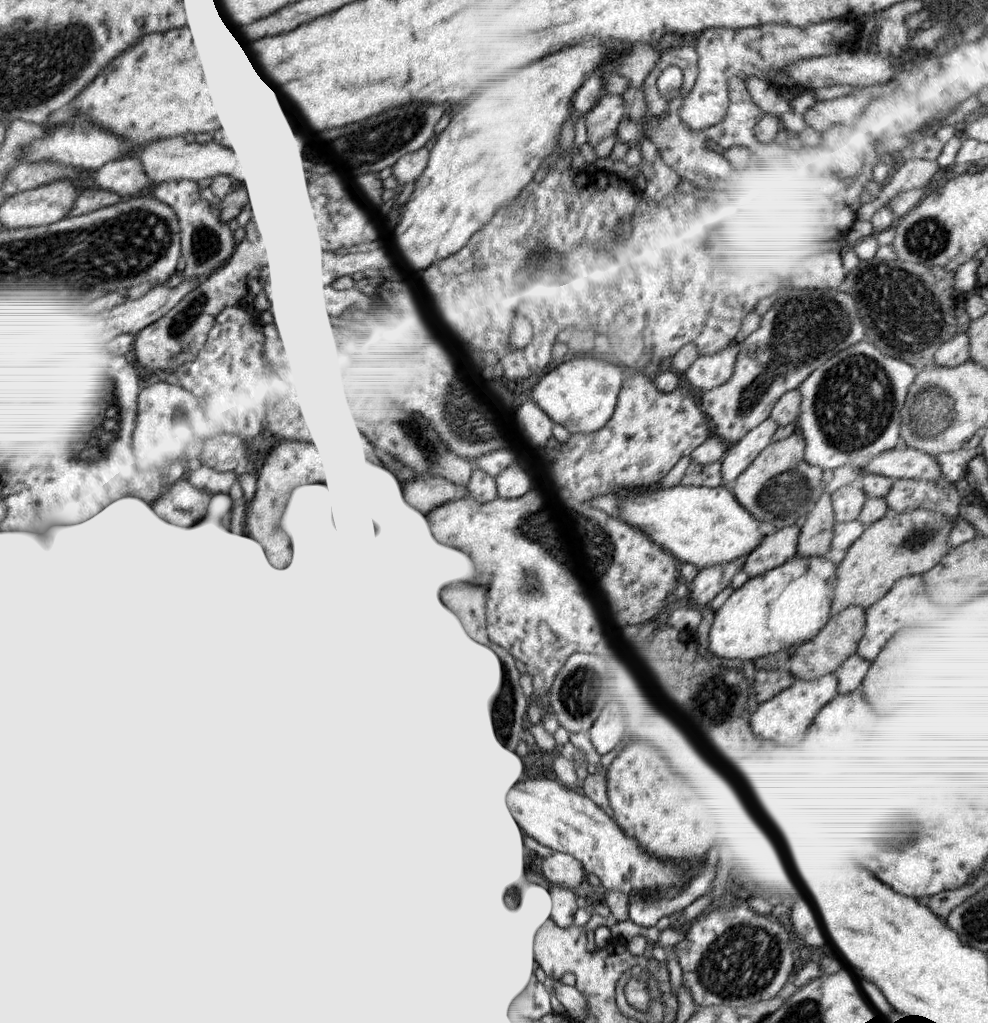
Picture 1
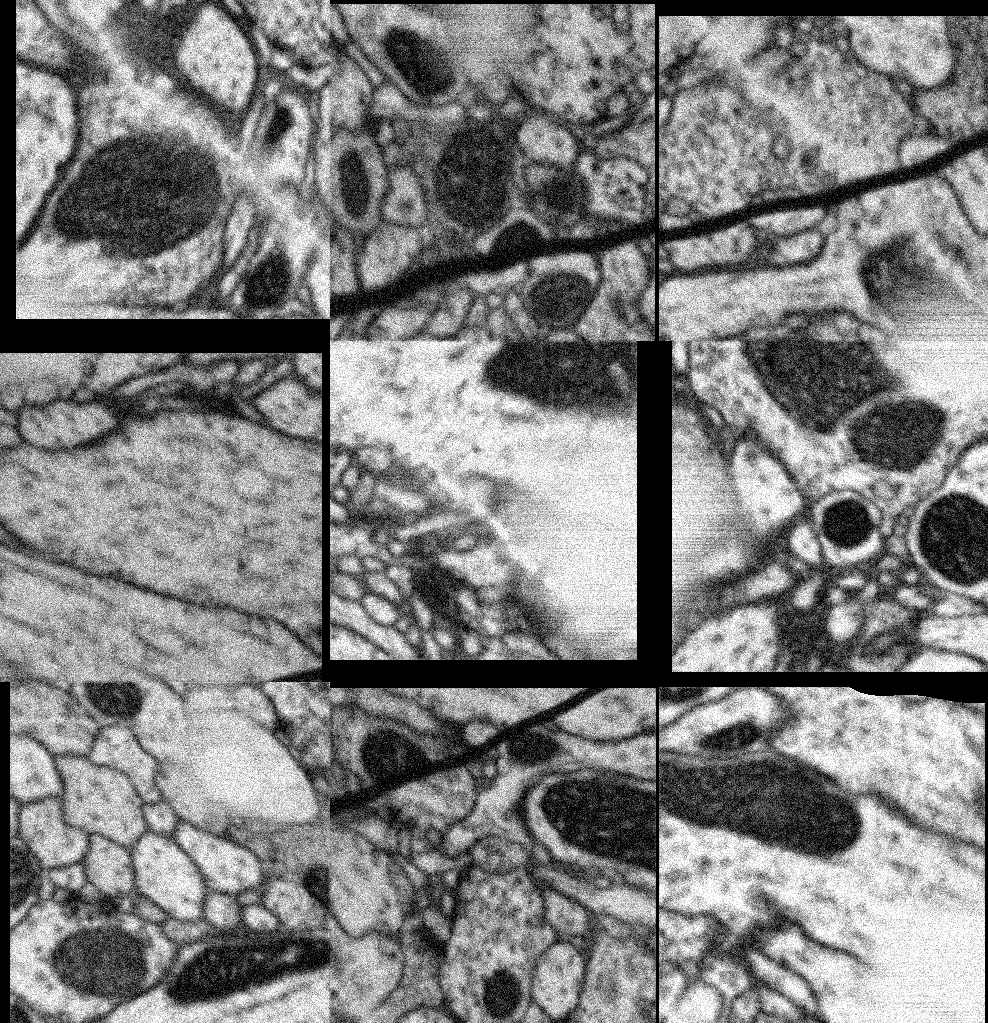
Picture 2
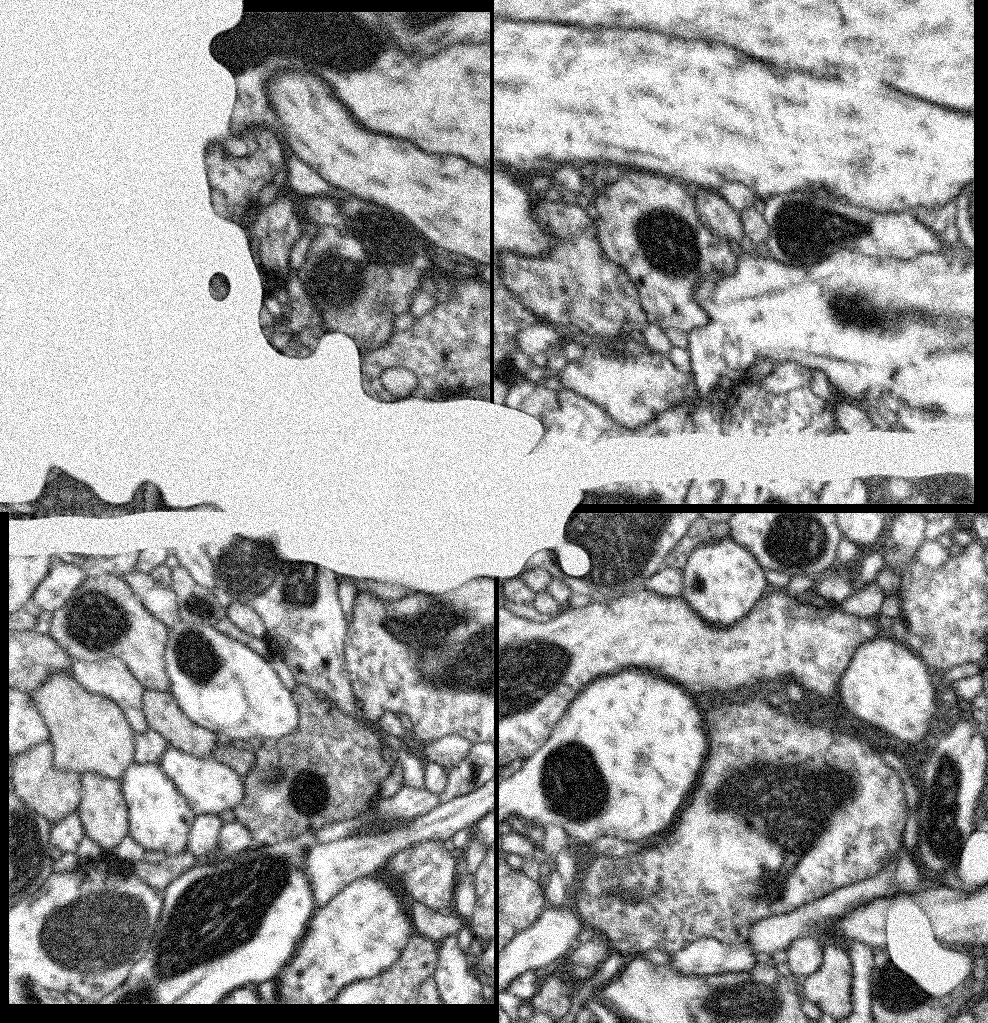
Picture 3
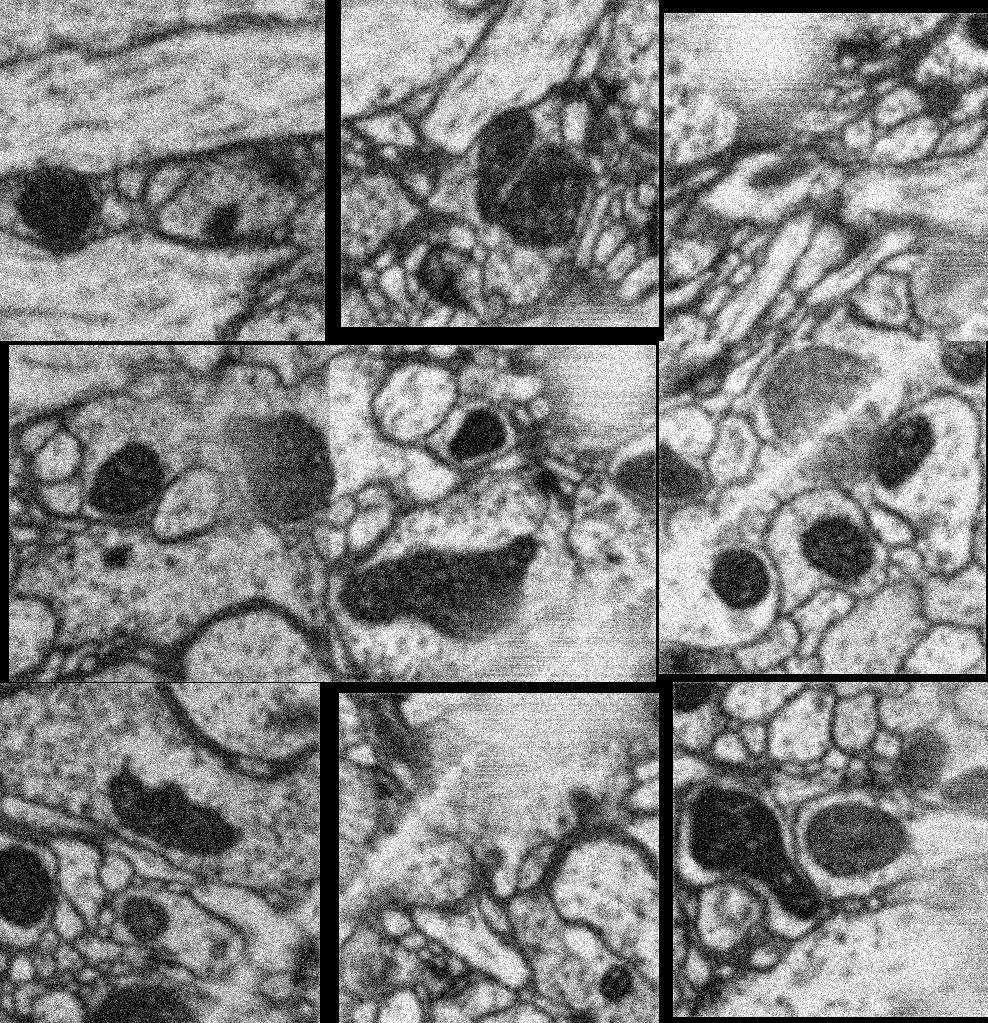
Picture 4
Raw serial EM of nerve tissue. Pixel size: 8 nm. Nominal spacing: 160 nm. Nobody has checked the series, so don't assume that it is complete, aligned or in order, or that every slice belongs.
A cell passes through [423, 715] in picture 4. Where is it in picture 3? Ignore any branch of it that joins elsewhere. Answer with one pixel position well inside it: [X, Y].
[449, 751]

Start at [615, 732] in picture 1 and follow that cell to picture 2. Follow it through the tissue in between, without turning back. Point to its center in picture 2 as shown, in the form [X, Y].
[804, 540]

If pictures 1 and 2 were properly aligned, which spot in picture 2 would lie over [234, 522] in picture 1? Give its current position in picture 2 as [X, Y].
[133, 11]

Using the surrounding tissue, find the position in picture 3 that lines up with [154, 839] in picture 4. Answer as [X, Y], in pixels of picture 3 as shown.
[753, 915]

